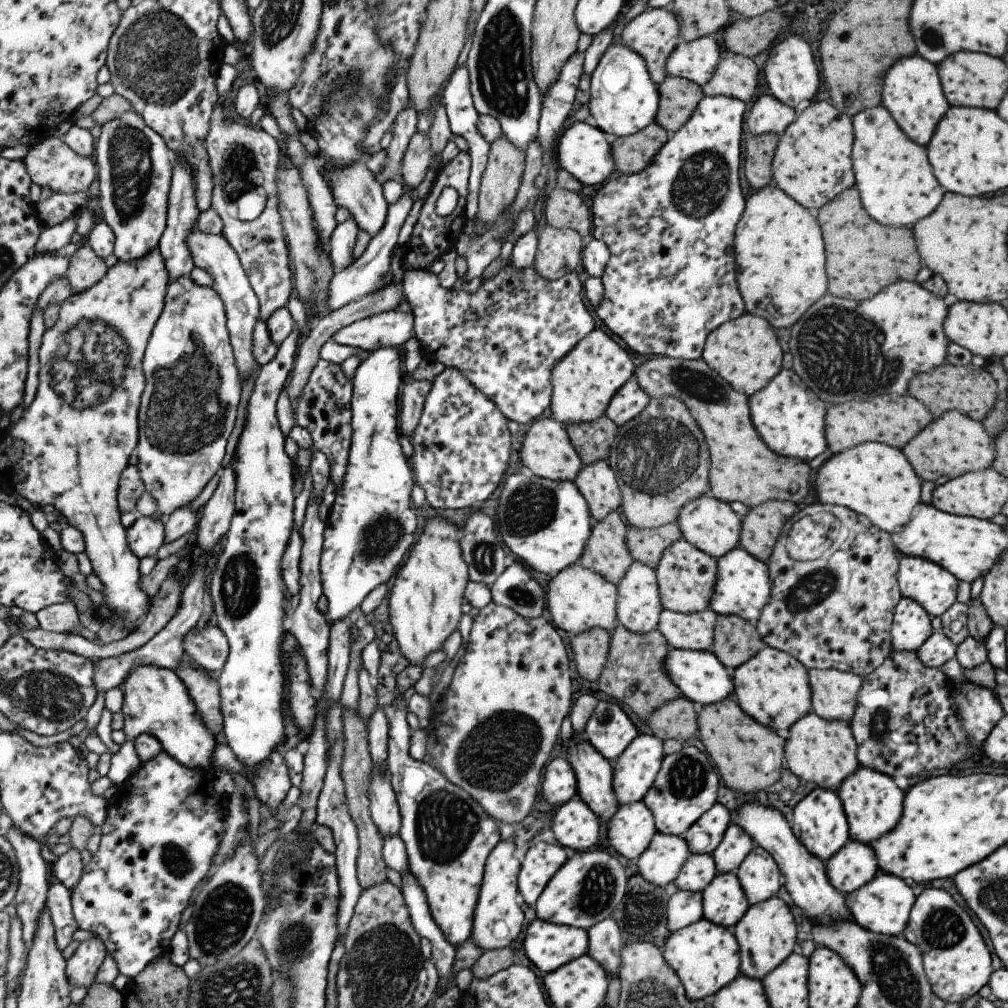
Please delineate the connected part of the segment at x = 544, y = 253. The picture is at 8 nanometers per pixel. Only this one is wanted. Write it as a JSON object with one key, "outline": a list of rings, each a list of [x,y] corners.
{"outline":[[[550,225],[538,229],[532,270],[538,276],[555,281],[579,270],[581,237],[572,229],[555,229]]]}

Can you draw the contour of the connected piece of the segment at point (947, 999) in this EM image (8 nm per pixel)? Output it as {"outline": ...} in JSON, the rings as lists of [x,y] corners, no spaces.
{"outline":[[[925,888],[923,892],[915,897],[915,902],[909,910],[907,926],[903,930],[903,938],[920,952],[922,970],[929,982],[932,994],[945,1003],[959,1003],[964,999],[977,995],[984,985],[988,984],[993,970],[991,969],[991,952],[985,947],[981,934],[971,922],[967,912],[955,903],[945,890],[937,888]]]}

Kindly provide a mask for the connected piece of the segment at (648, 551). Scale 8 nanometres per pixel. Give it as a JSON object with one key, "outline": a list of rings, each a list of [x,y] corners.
{"outline":[[[668,523],[653,529],[637,529],[628,526],[625,534],[625,546],[633,561],[657,568],[663,550],[667,550],[673,542],[681,537],[675,523]]]}

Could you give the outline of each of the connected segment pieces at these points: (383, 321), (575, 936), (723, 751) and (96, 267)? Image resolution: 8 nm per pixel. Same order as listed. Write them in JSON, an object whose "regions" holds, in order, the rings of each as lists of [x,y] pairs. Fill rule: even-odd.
{"regions":[[[[386,311],[339,330],[332,340],[369,352],[384,347],[401,347],[412,338],[412,321],[410,313]]],[[[534,919],[525,928],[525,958],[543,974],[549,974],[559,966],[587,954],[587,946],[587,932],[581,928],[539,919]]],[[[733,696],[703,706],[701,712],[697,712],[697,732],[712,765],[729,790],[740,795],[755,794],[779,780],[781,768],[785,766],[785,740],[744,714]]],[[[87,243],[79,247],[70,258],[70,268],[66,277],[74,293],[93,289],[108,274],[107,262],[100,258]]]]}

